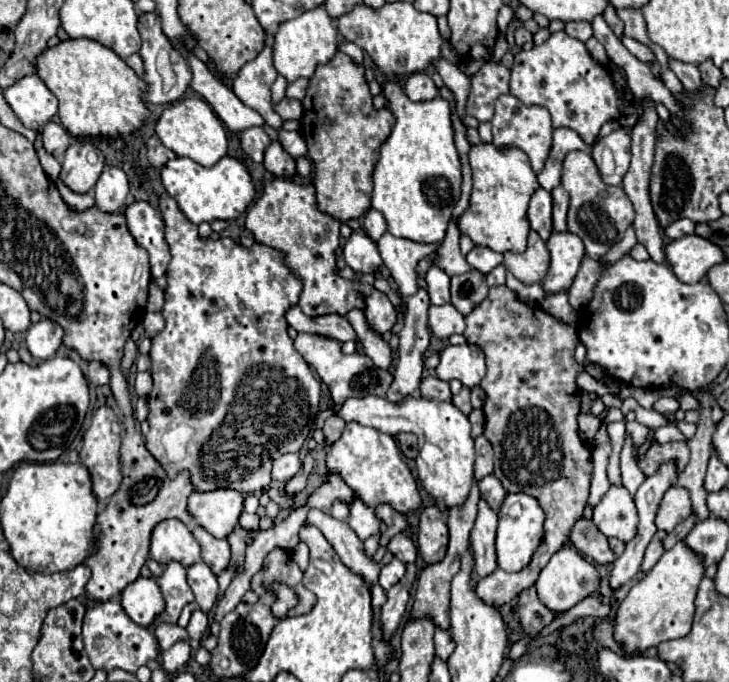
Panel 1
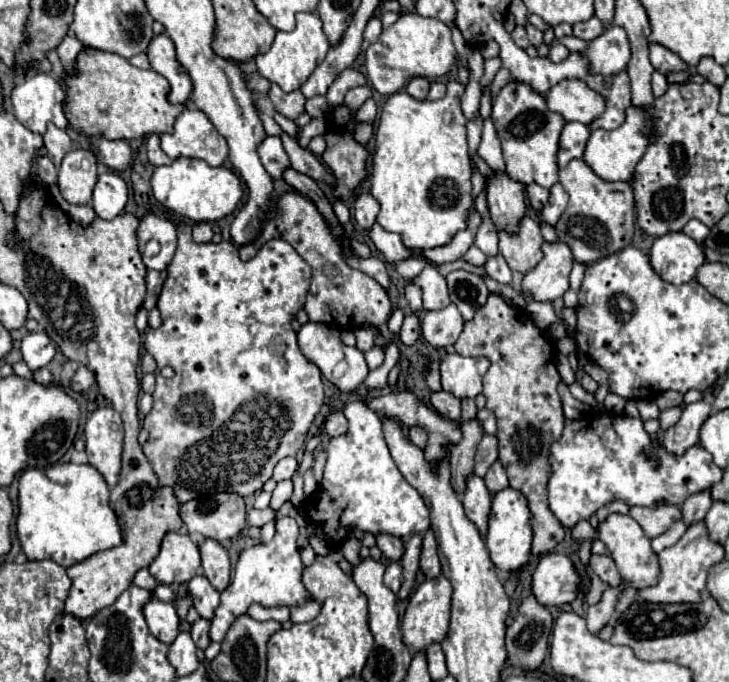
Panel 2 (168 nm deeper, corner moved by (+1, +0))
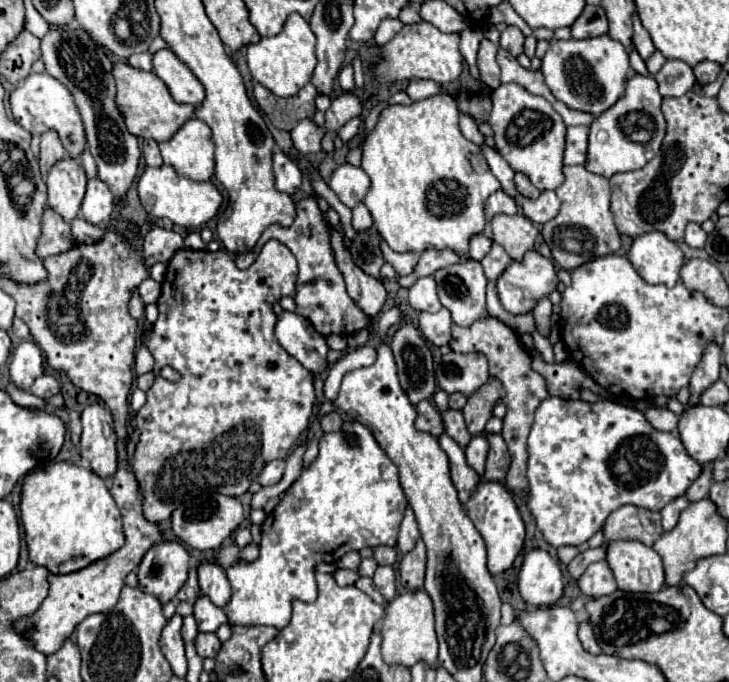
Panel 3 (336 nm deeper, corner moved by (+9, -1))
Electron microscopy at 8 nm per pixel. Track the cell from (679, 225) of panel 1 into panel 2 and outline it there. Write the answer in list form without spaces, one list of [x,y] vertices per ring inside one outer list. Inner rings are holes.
[[[692,219],[692,221],[688,221],[686,223],[686,227],[682,229],[686,235],[690,235],[696,243],[704,243],[704,239],[708,237],[708,233],[710,233],[710,227],[706,227],[702,221],[698,221],[698,219]]]

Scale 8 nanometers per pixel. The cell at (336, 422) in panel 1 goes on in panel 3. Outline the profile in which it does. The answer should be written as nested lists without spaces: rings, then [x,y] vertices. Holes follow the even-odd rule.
[[[328,412],[328,414],[320,420],[320,424],[322,424],[322,430],[324,430],[324,432],[338,432],[338,430],[342,428],[342,416],[340,416],[338,412]]]

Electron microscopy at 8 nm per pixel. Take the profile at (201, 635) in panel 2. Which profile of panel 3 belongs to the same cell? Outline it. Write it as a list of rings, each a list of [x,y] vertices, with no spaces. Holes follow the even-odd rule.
[[[200,632],[196,636],[196,652],[202,658],[214,658],[214,654],[220,648],[220,640],[212,632]]]

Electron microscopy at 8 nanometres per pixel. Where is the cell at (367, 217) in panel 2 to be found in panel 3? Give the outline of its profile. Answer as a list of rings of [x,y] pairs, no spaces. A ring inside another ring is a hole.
[[[342,164],[340,168],[334,170],[330,178],[330,188],[336,192],[342,204],[346,204],[348,208],[354,208],[366,198],[370,190],[370,178],[360,166]]]

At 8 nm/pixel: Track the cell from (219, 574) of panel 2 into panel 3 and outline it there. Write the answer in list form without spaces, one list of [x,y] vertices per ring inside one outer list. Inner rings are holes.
[[[202,562],[198,566],[198,582],[202,594],[206,594],[216,606],[224,606],[230,600],[230,582],[218,564]]]

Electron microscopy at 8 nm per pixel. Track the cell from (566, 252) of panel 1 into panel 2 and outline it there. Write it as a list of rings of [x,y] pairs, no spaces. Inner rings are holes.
[[[554,241],[542,245],[542,261],[530,269],[520,287],[522,295],[534,301],[554,301],[568,291],[568,275],[572,269],[572,251],[566,243]]]

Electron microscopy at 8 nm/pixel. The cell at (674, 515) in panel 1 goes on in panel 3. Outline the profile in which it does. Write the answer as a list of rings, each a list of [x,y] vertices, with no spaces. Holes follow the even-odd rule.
[[[626,504],[610,514],[604,524],[604,544],[610,540],[640,540],[652,546],[658,536],[662,536],[660,512],[652,512],[640,506]]]

